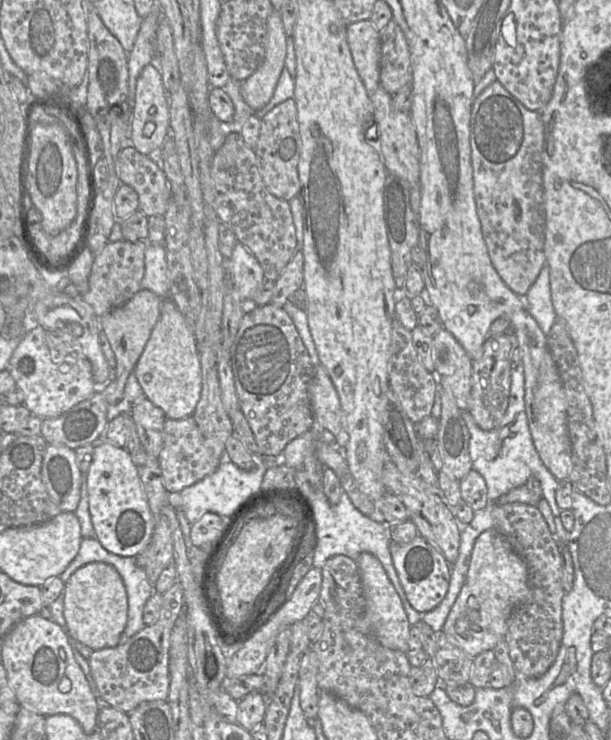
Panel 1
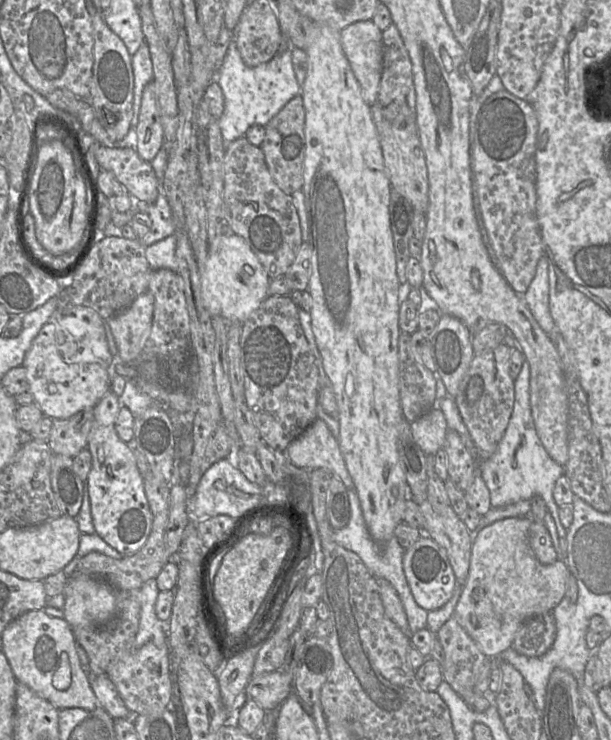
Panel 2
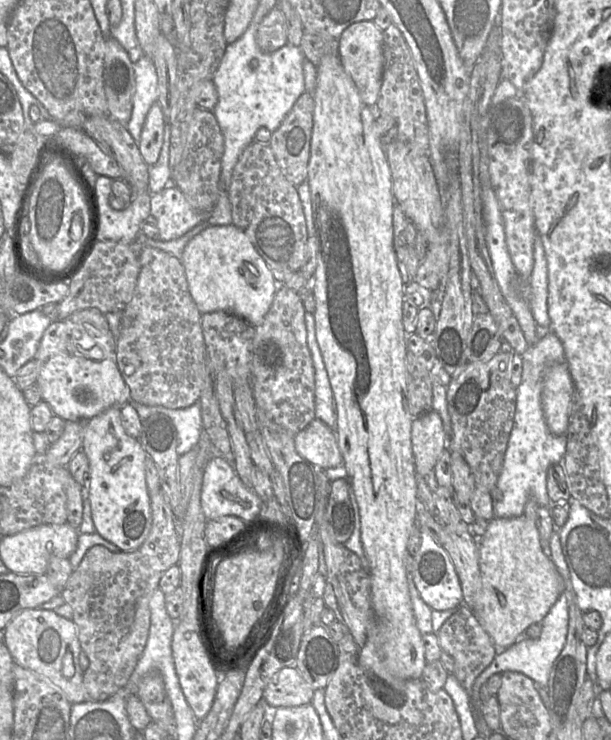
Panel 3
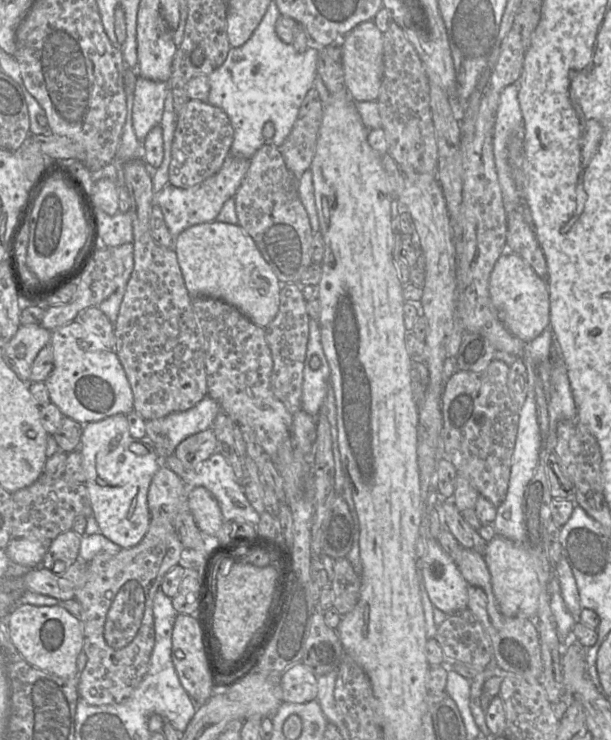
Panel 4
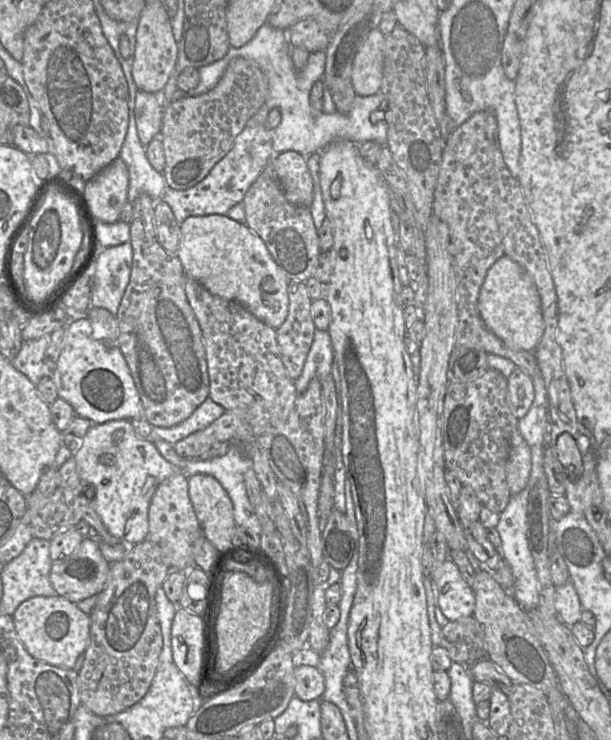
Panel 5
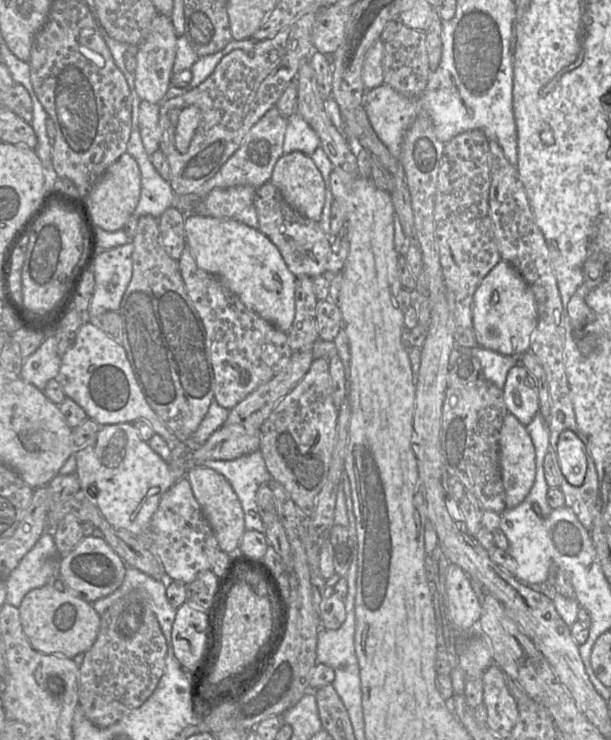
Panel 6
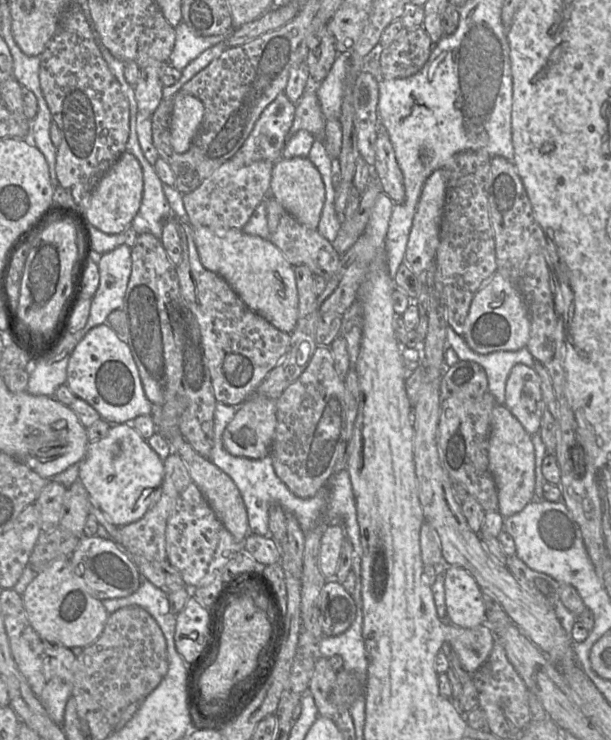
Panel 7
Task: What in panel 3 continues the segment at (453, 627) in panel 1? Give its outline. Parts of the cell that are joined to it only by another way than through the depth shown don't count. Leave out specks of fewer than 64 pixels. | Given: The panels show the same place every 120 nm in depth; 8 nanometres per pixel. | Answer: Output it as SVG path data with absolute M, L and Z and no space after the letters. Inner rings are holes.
M519 517L493 518L486 532L478 537L480 589L475 593L473 612L491 638L498 652L515 644L532 624L541 622L559 596L565 591L564 580L550 557L542 550L536 520Z

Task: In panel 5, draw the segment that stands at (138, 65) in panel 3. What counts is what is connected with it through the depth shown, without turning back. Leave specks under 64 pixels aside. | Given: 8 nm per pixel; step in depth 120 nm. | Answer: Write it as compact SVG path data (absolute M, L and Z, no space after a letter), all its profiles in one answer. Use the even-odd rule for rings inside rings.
M137 89L134 115L138 137L145 147L153 138L160 136L165 106L163 90L150 93Z

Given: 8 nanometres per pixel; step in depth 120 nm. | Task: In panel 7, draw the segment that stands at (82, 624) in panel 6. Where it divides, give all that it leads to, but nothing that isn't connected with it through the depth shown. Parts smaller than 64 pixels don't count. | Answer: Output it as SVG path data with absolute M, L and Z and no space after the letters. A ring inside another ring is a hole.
M60 557L38 573L22 594L27 619L44 641L66 648L87 647L104 630L109 616L101 600L88 592L85 581L78 576L70 557Z

